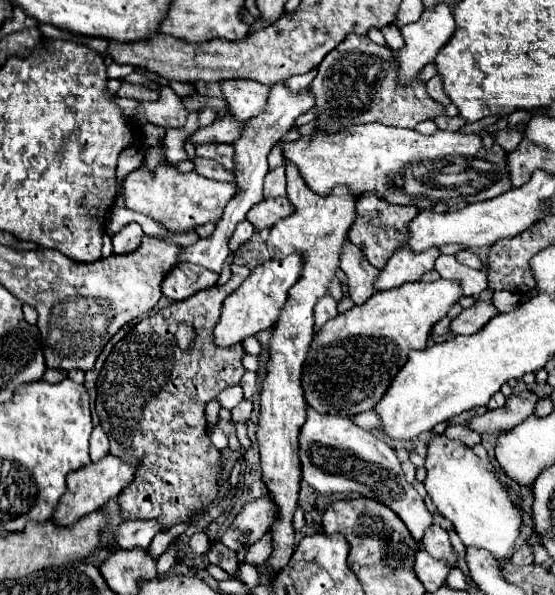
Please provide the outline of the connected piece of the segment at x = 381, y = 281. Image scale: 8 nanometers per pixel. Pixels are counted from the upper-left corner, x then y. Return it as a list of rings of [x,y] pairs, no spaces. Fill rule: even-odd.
[[[397,248],[395,256],[375,278],[375,290],[389,290],[407,282],[417,282],[425,272],[433,270],[433,264],[439,256],[437,248],[413,254],[407,248]]]

